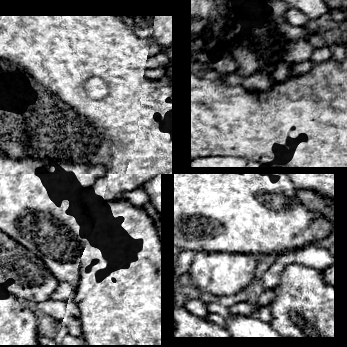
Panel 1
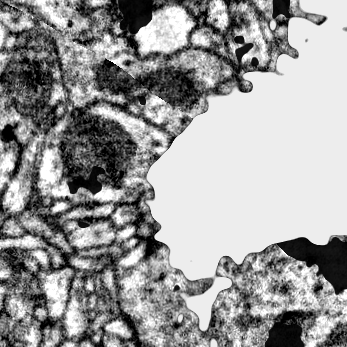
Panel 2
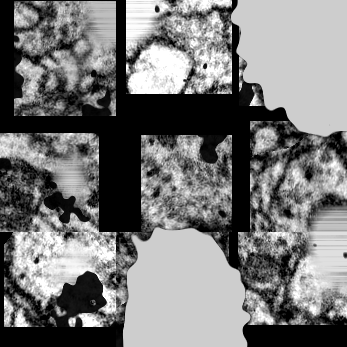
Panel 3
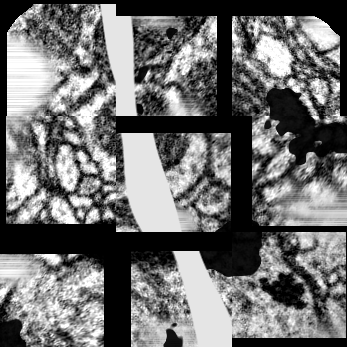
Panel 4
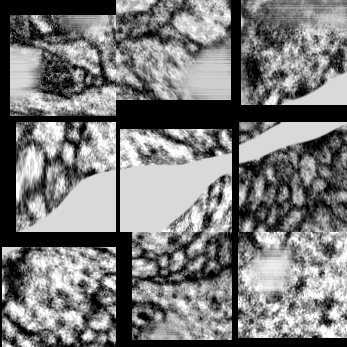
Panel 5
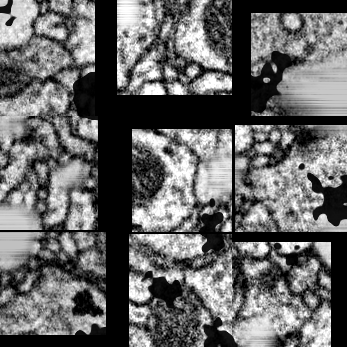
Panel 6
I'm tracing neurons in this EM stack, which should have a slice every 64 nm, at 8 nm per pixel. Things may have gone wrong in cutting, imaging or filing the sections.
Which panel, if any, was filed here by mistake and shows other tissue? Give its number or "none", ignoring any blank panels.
1

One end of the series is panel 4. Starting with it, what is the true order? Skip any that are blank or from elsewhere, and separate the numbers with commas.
4, 2, 6, 3, 5

